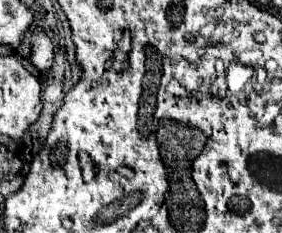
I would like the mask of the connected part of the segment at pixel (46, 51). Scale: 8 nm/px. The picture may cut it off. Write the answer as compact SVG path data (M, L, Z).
M35 27L31 43L33 43L31 63L39 71L49 71L51 65L53 65L53 45L51 45L51 39L45 35L45 31L41 27Z

